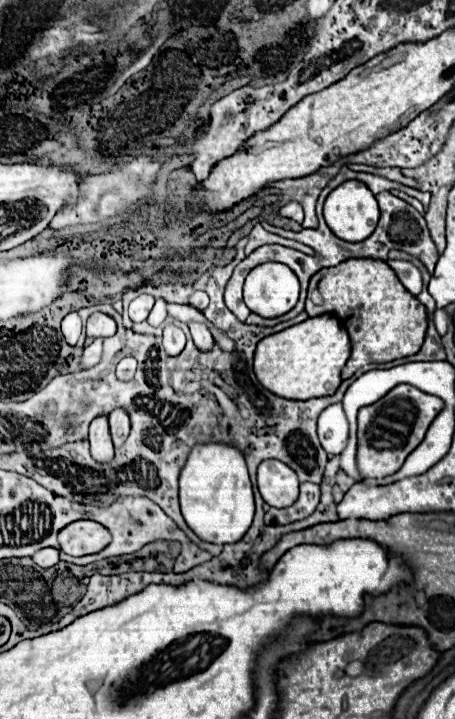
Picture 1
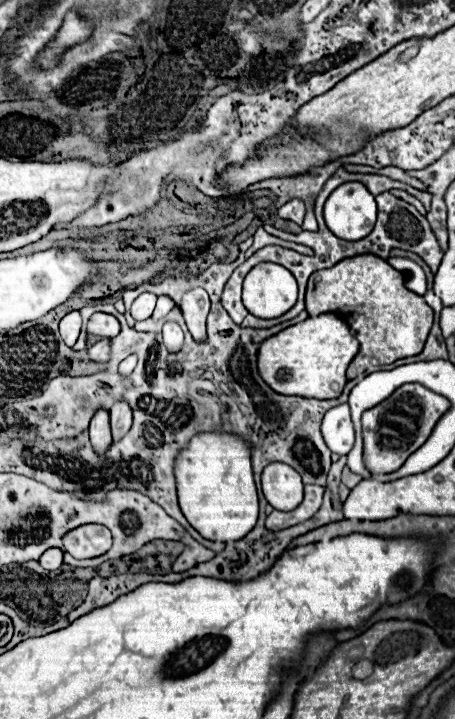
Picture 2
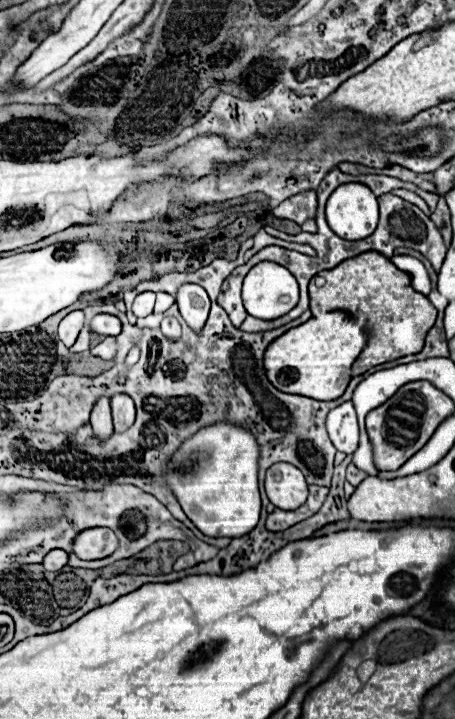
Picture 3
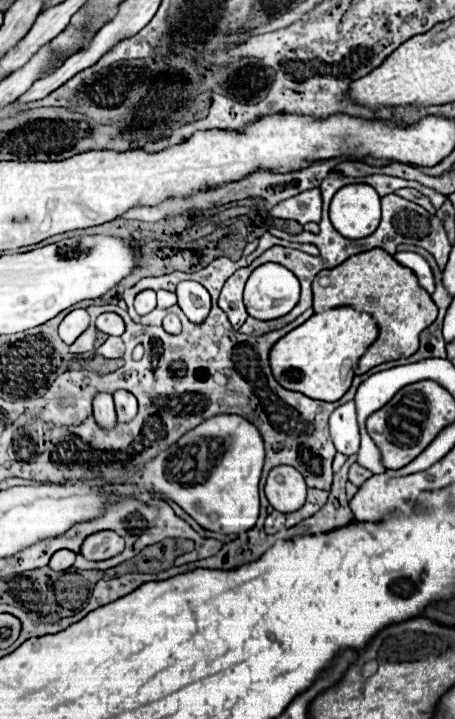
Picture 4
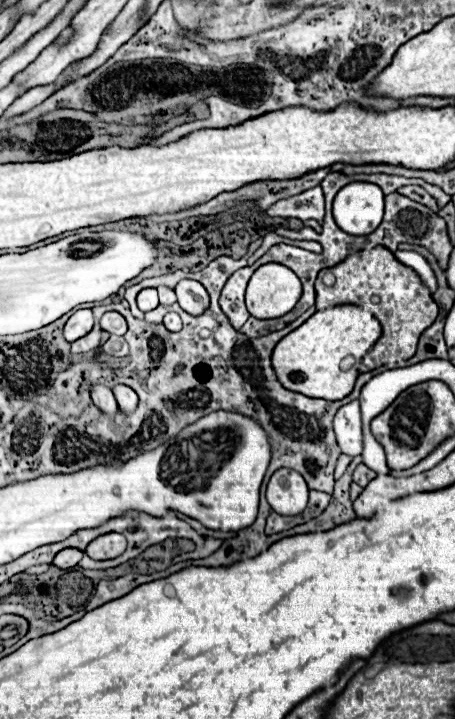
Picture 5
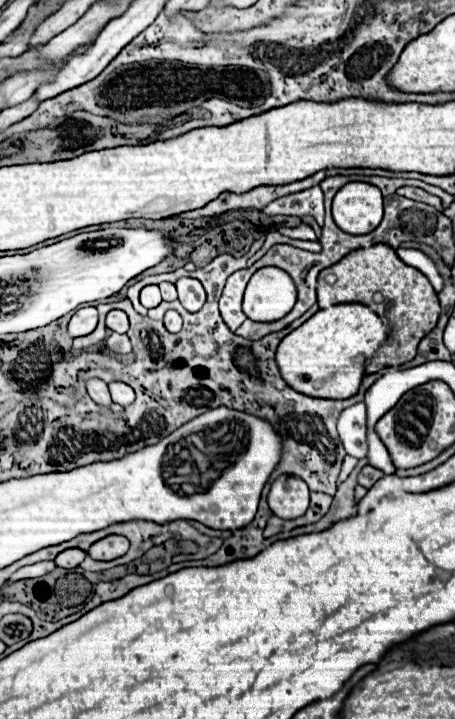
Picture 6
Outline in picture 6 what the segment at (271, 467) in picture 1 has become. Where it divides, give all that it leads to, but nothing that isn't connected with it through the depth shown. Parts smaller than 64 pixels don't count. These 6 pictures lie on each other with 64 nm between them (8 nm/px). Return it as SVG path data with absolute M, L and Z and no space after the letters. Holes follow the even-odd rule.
M280 476L268 494L268 504L274 516L282 520L294 520L304 516L310 502L310 490L306 482L296 476Z

